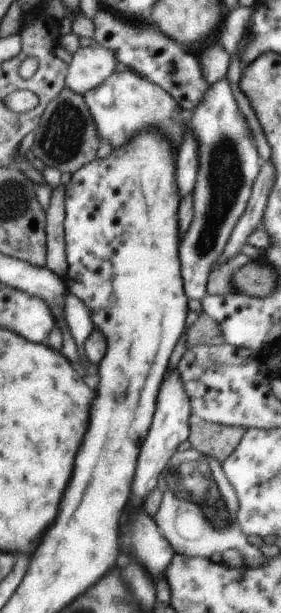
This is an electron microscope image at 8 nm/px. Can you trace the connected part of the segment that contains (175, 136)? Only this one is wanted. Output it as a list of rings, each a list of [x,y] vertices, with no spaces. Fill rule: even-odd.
[[[131,69],[123,72],[113,71],[101,84],[86,90],[83,97],[101,141],[108,140],[112,150],[116,149],[115,146],[127,144],[127,138],[131,134],[147,130],[151,126],[157,126],[161,132],[165,132],[175,146],[179,146],[181,142],[183,132],[179,130],[180,117],[177,104],[159,85],[153,84]]]

